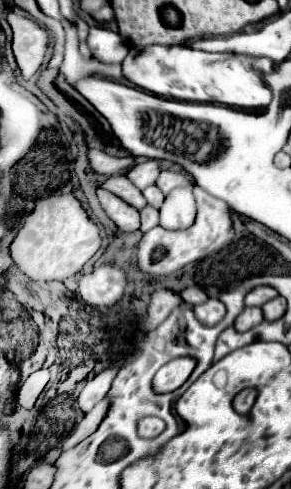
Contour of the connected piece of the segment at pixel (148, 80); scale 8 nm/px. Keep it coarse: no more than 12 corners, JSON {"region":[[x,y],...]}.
{"region":[[131,49],[121,66],[155,96],[265,108],[263,56]]}

